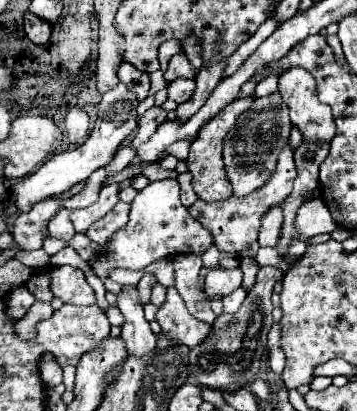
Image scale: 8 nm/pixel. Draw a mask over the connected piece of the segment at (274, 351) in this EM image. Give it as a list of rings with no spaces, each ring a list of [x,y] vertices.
[[[276,321],[268,333],[268,365],[274,373],[284,371],[284,351],[280,349],[280,323]]]

